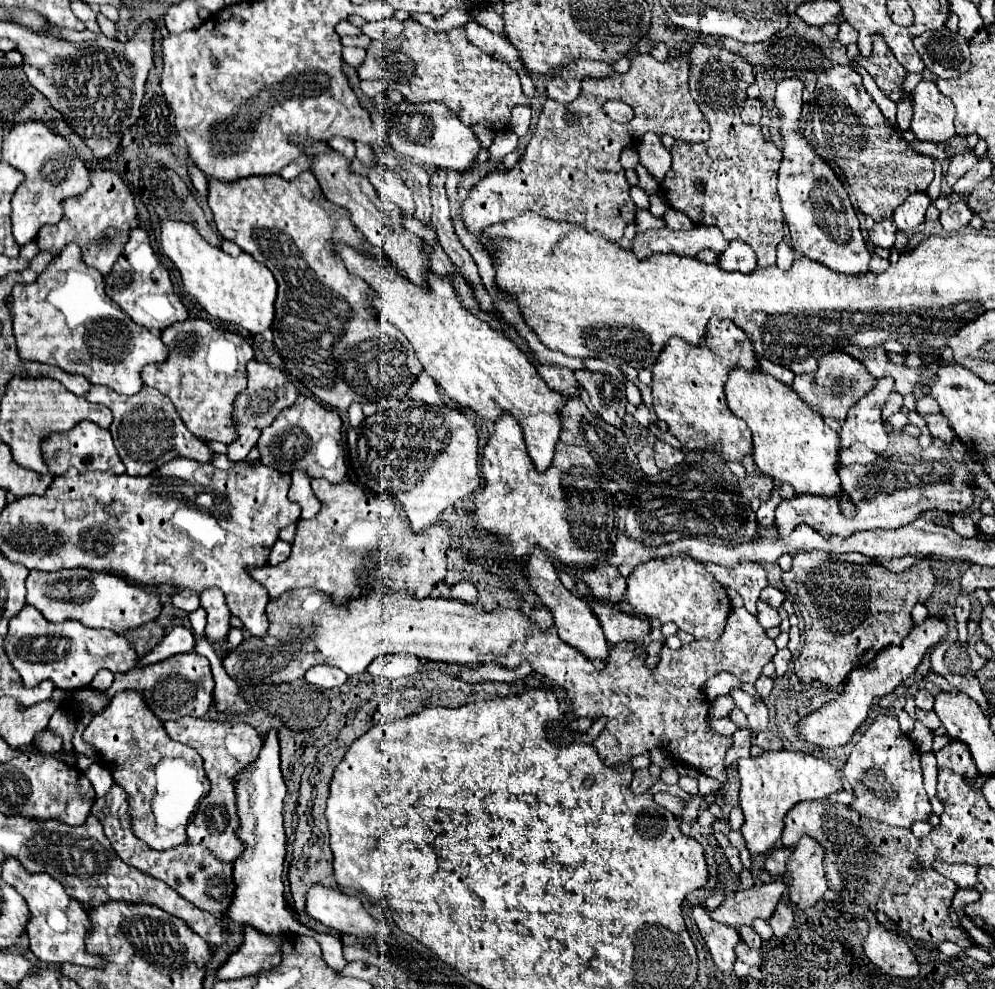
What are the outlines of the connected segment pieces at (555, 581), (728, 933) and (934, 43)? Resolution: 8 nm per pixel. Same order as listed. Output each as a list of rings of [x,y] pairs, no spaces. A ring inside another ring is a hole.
[[[535,549],[533,555],[527,561],[527,579],[531,583],[531,589],[541,597],[543,605],[547,605],[553,613],[555,619],[555,627],[559,631],[559,637],[569,643],[571,647],[579,649],[583,655],[587,655],[587,659],[591,659],[591,663],[601,671],[607,665],[607,657],[609,657],[609,643],[603,635],[601,623],[597,619],[597,615],[591,611],[591,607],[587,605],[585,599],[573,595],[569,589],[565,589],[557,577],[557,571],[553,567],[553,561],[547,557],[547,553],[543,549]]]
[[[701,905],[693,907],[693,919],[695,919],[711,955],[713,955],[715,965],[723,973],[729,973],[735,963],[735,945],[741,943],[737,929],[727,927],[727,925],[719,925],[717,921],[711,919],[709,911]]]
[[[941,29],[935,33],[923,33],[913,39],[913,45],[925,67],[941,79],[951,79],[967,71],[969,67],[969,43],[959,33]]]

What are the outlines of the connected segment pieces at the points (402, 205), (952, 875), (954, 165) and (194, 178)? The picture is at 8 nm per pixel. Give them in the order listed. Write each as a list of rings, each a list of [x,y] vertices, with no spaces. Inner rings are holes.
[[[375,167],[375,169],[369,171],[369,179],[371,179],[373,187],[381,195],[385,195],[389,201],[393,201],[403,213],[407,213],[407,215],[415,213],[413,195],[411,195],[411,191],[407,189],[407,185],[403,183],[403,179],[397,173],[393,173],[385,167]]]
[[[935,861],[933,863],[935,869],[945,875],[947,879],[955,881],[959,889],[965,889],[965,887],[973,887],[977,883],[977,867],[969,864],[949,864],[949,863],[939,863]]]
[[[959,153],[959,155],[953,155],[949,159],[949,169],[947,169],[947,175],[945,175],[945,181],[947,185],[953,185],[957,179],[961,179],[973,165],[975,165],[977,157],[971,155],[971,153]]]
[[[191,163],[191,165],[189,165],[189,175],[191,175],[191,183],[193,183],[195,191],[197,191],[199,195],[207,197],[207,195],[209,195],[209,181],[207,181],[205,173],[201,173],[201,171]]]

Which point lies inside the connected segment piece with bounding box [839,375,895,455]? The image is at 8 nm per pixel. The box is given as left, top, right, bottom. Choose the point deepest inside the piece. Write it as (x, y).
(863, 423)

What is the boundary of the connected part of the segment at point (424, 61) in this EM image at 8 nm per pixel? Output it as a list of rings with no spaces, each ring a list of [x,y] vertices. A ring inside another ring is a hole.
[[[415,19],[403,21],[405,29],[399,37],[389,41],[371,41],[365,61],[359,65],[359,79],[383,79],[389,89],[399,91],[405,101],[445,103],[465,125],[485,125],[493,131],[503,131],[511,117],[511,107],[529,105],[517,73],[471,41],[467,41],[463,27],[437,33],[423,27]],[[411,61],[411,73],[409,73]]]

